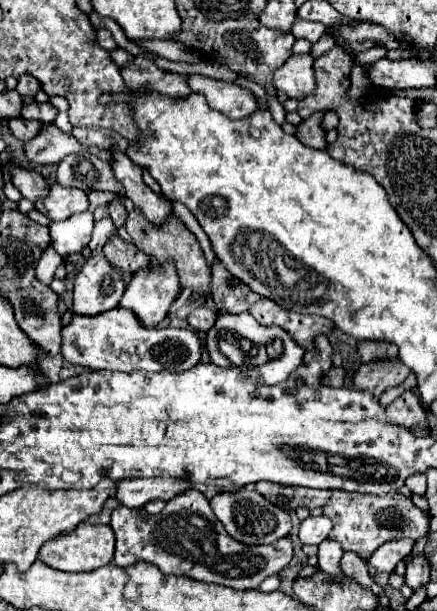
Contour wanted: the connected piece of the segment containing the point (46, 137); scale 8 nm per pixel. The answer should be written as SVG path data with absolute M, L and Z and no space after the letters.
M42 124L40 132L24 144L24 150L32 164L58 164L74 152L90 152L102 160L112 161L112 153L109 150L82 146L72 134L62 132L54 124Z

